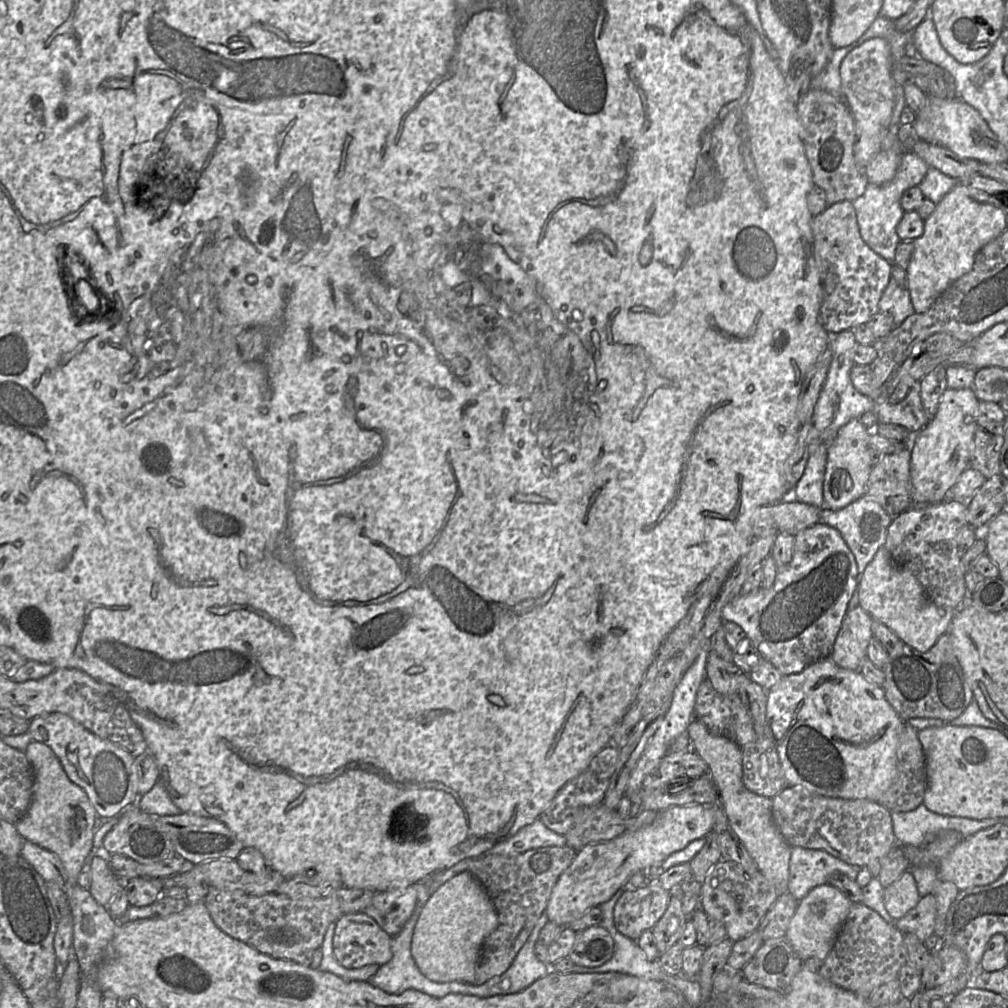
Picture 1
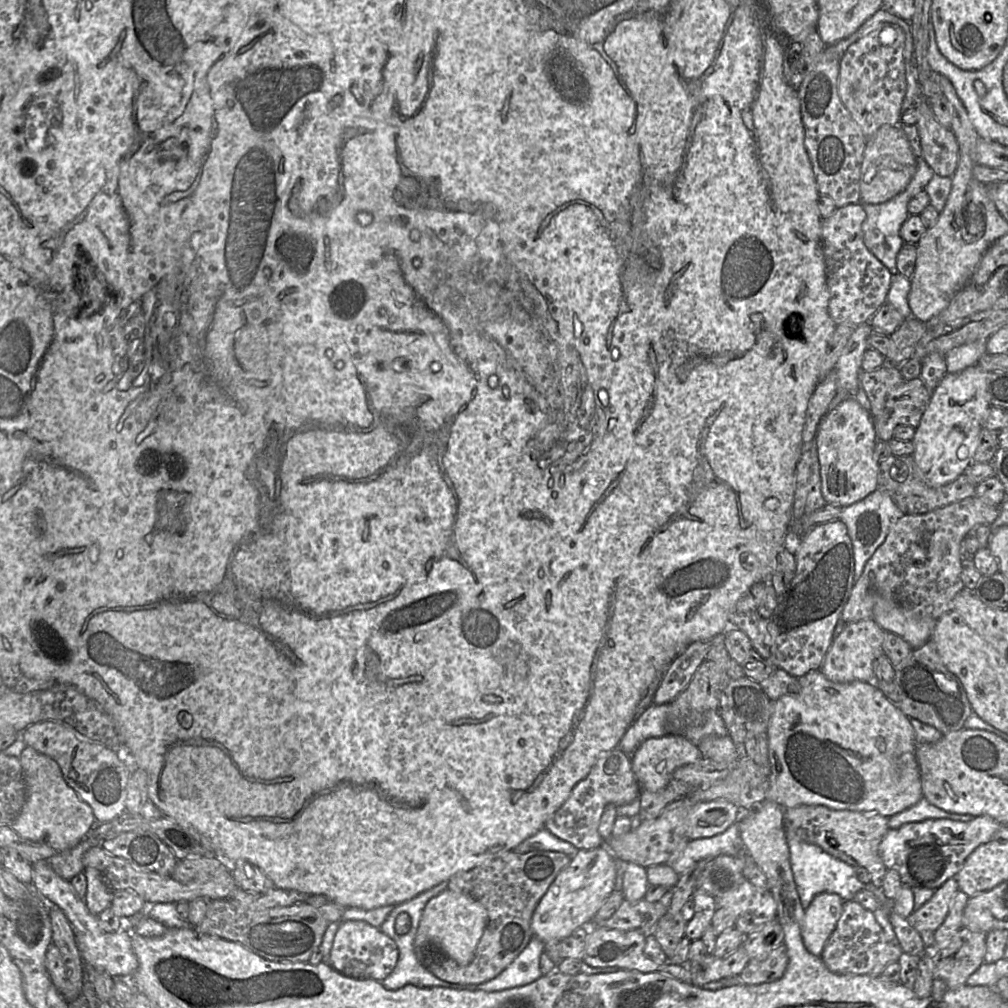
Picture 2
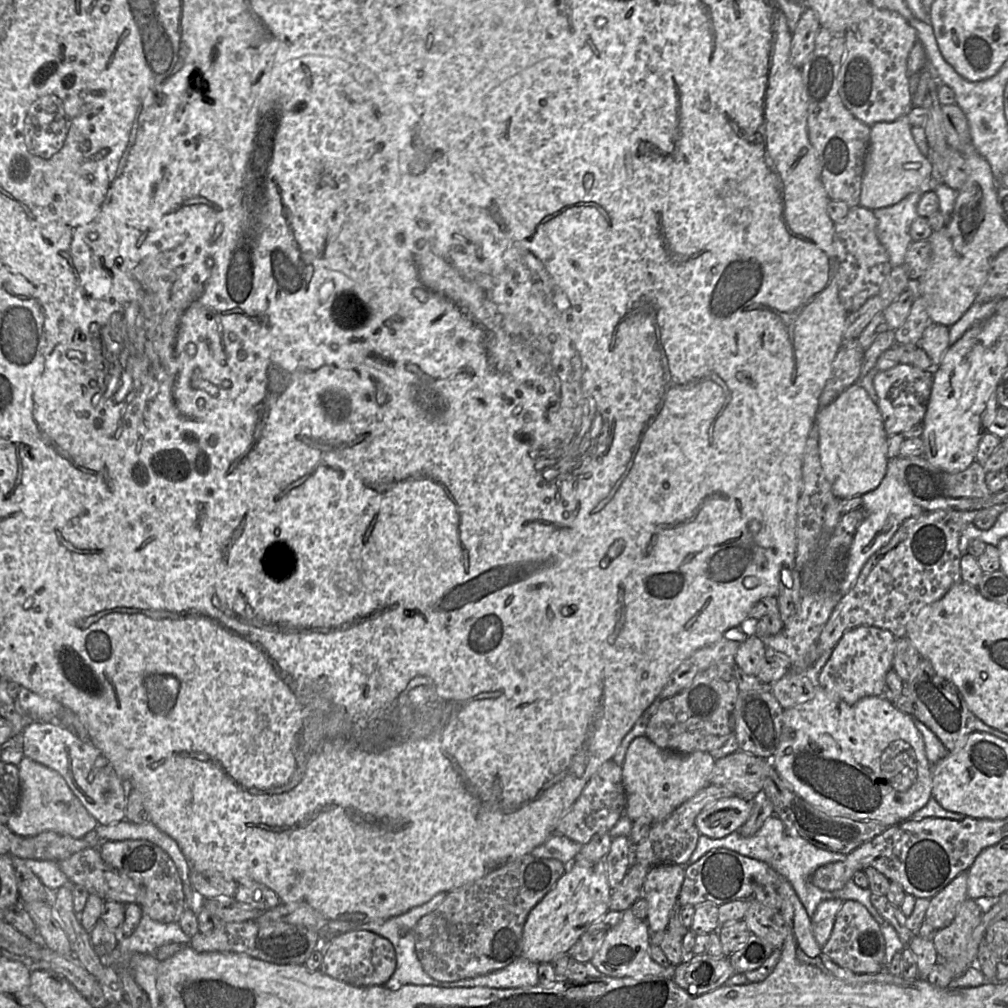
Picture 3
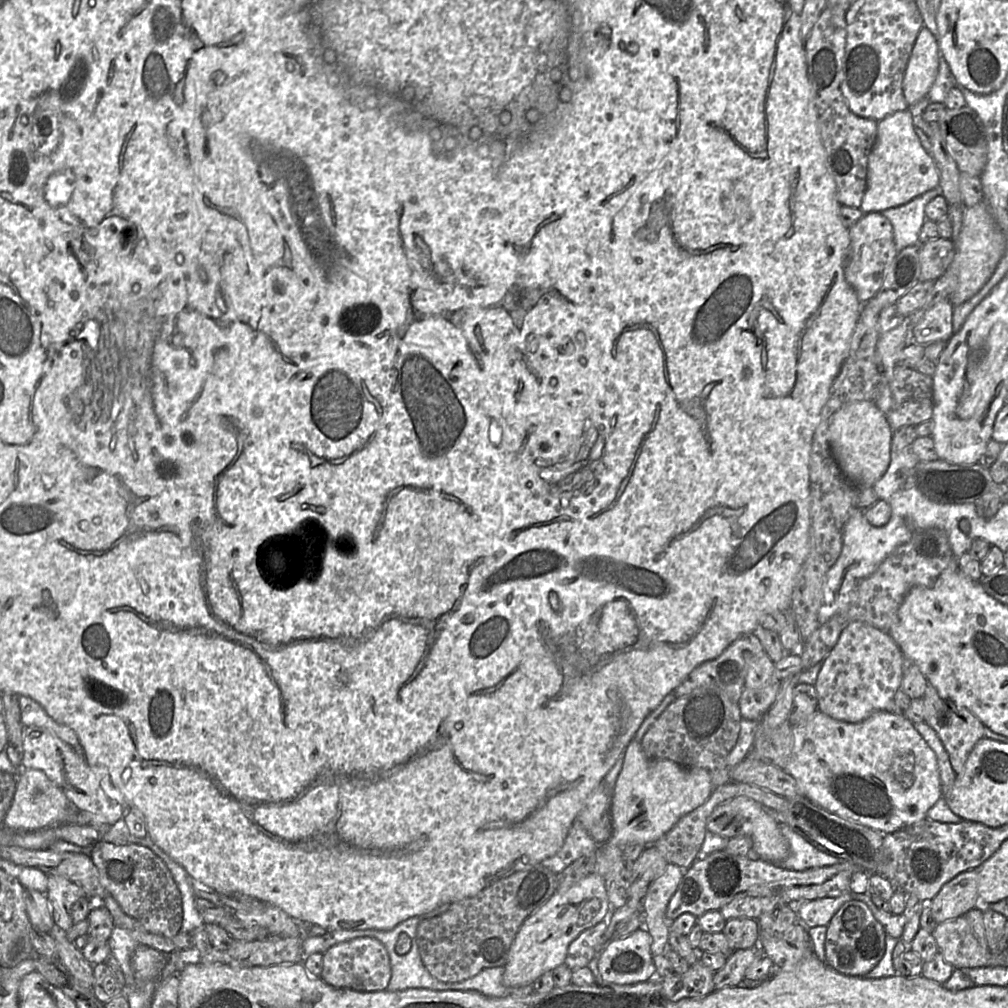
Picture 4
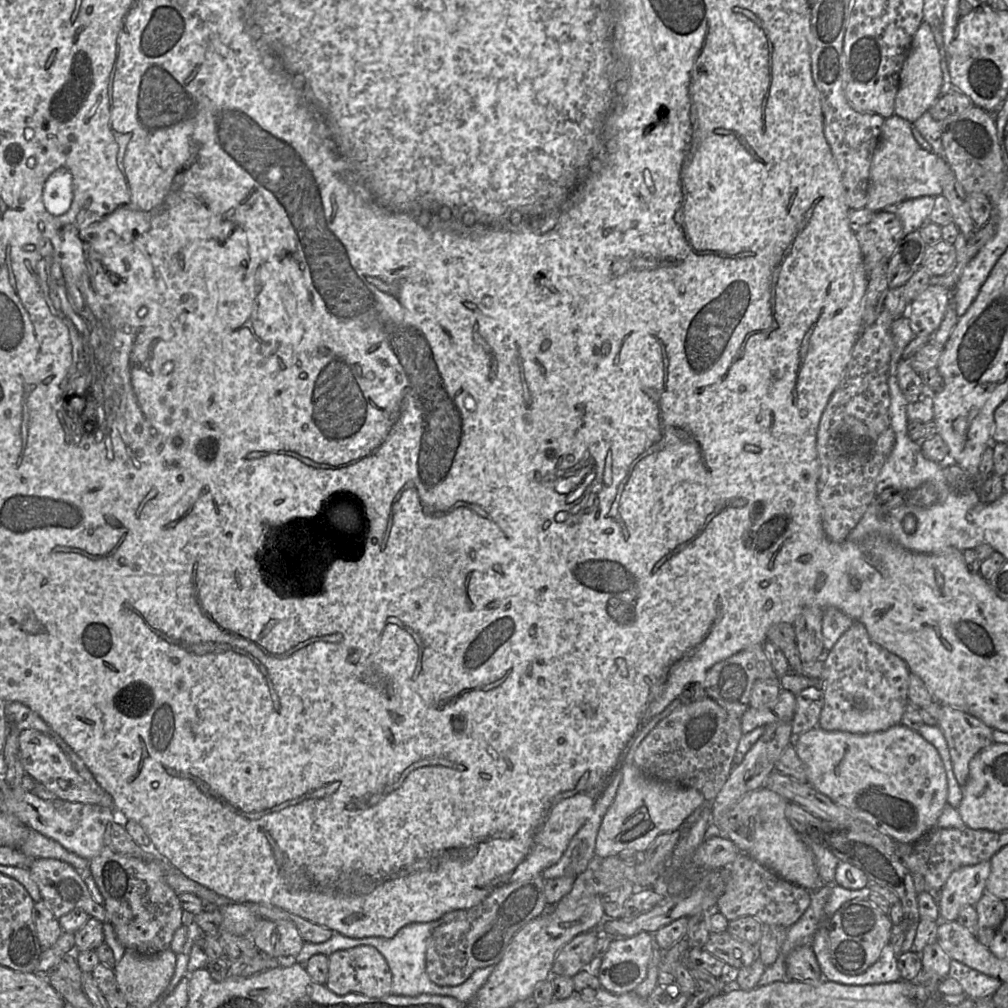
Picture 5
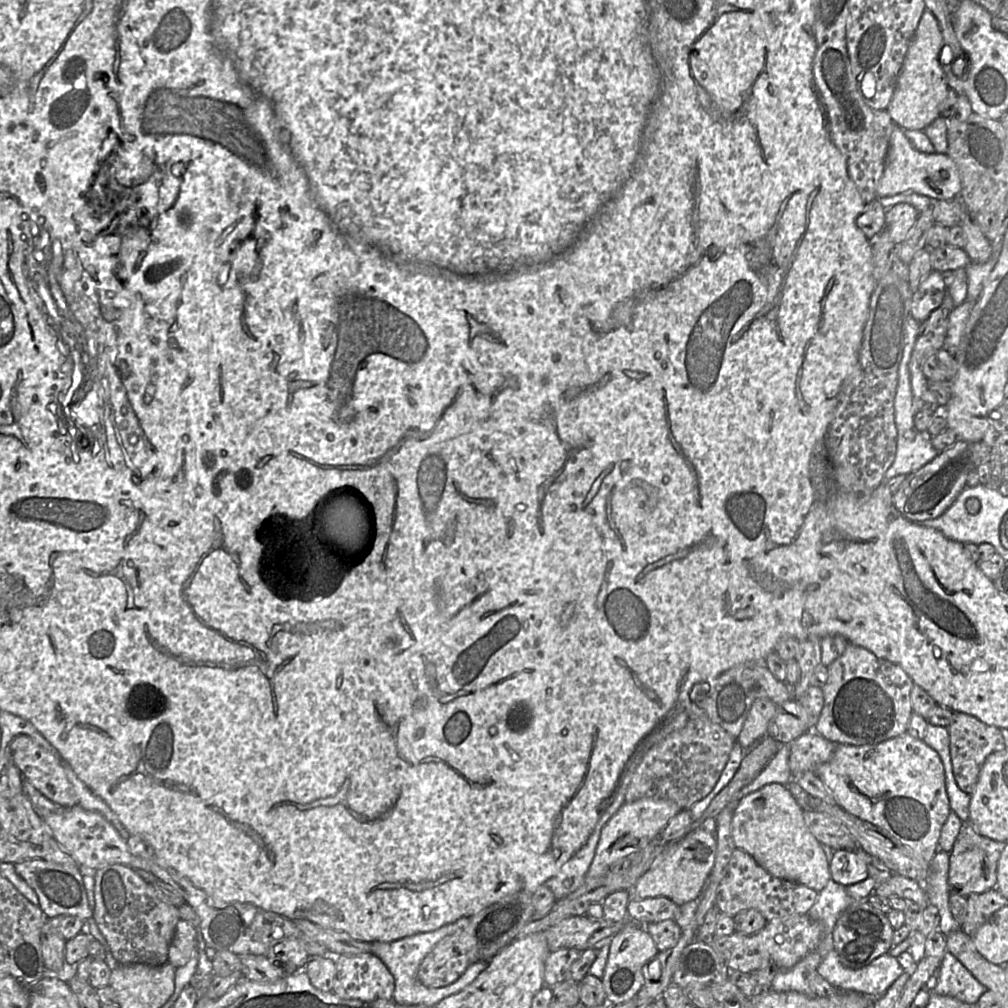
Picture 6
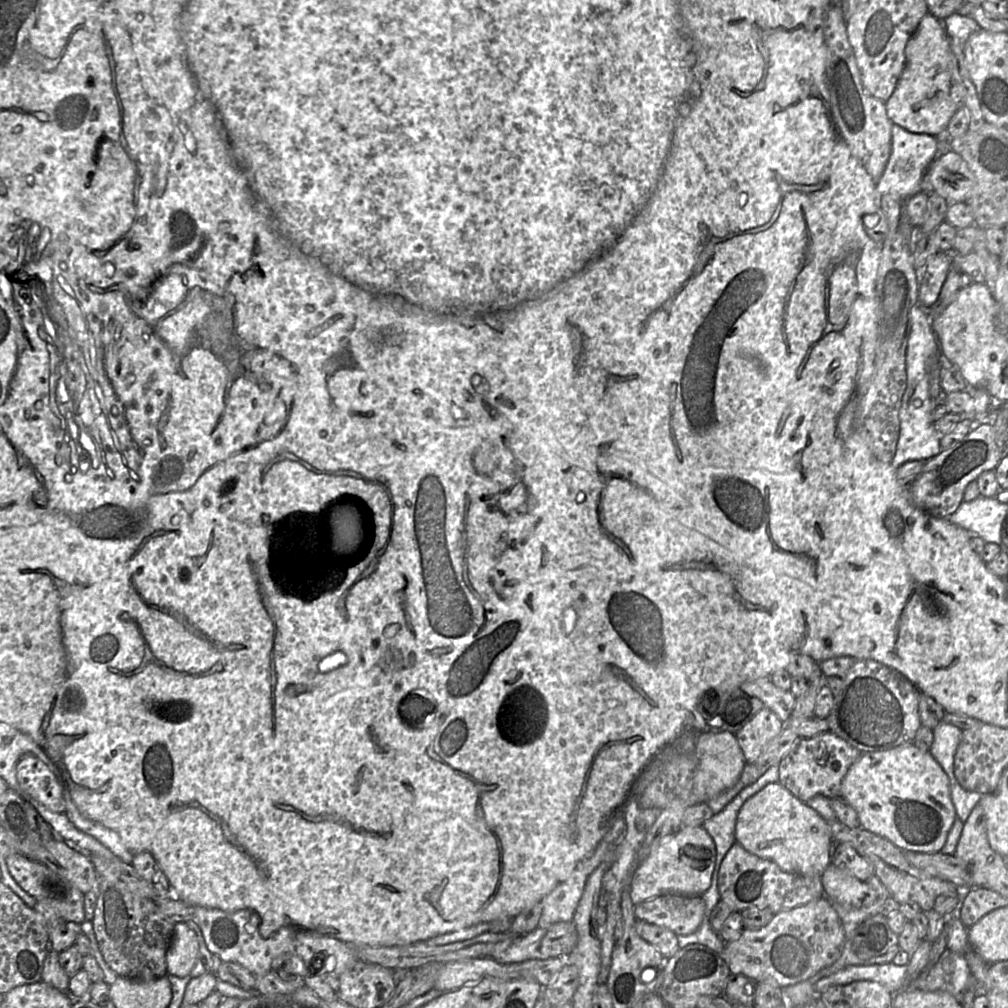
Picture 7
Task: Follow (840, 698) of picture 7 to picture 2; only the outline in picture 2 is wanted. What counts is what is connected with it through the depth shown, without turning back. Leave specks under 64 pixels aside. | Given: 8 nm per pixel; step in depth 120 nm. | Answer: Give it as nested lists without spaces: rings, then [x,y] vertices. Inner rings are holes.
[[[873,619],[845,624],[839,635],[833,639],[820,671],[834,683],[850,683],[853,681],[873,683],[875,680],[873,663],[883,654],[882,644],[885,633],[886,631]]]

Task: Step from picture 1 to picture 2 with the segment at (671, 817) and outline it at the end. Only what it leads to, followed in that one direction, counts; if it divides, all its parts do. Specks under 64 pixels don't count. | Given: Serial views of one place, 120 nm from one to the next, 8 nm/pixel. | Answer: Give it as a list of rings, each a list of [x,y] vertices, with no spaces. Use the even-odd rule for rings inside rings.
[[[726,800],[694,802],[685,819],[688,840],[709,838],[726,831],[739,820],[742,811]],[[604,845],[593,849],[580,849],[571,857],[570,863],[563,868],[538,902],[531,919],[533,936],[542,942],[552,939],[562,940],[571,935],[577,928],[587,926],[590,929],[592,918],[601,905],[614,890],[617,875],[617,859]]]

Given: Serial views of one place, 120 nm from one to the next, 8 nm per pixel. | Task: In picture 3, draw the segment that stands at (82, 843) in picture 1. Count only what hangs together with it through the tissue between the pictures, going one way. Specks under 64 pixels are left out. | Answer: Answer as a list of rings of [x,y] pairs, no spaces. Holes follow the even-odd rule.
[[[23,756],[19,768],[20,796],[17,808],[7,821],[7,827],[21,837],[53,831],[63,836],[83,838],[98,826],[64,778],[55,770]]]

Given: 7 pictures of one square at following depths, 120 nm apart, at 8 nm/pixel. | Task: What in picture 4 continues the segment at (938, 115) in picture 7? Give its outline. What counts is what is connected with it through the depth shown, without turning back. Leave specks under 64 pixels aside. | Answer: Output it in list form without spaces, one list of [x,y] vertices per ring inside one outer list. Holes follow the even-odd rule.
[[[923,26],[913,45],[903,77],[903,94],[909,106],[927,97],[938,72],[939,56],[936,38]]]

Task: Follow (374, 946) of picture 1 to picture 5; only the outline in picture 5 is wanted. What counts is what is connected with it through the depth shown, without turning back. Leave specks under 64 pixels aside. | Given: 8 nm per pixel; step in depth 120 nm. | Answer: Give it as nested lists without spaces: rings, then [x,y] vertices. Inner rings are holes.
[[[361,945],[339,950],[328,957],[329,970],[325,986],[336,995],[359,993],[371,998],[392,994],[392,974],[384,956],[372,946]]]

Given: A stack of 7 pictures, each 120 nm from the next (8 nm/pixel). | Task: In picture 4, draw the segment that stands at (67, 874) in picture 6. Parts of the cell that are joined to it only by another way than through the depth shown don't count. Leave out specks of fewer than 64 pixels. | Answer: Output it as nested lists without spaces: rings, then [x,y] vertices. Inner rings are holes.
[[[48,875],[46,897],[54,923],[68,931],[74,925],[71,917],[73,904],[87,897],[87,894],[80,886],[62,876]]]

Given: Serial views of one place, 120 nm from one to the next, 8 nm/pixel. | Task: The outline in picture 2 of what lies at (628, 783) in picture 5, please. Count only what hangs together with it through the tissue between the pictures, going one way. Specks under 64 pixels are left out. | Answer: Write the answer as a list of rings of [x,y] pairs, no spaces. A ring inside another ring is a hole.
[[[670,733],[643,741],[632,754],[631,765],[641,790],[656,792],[667,786],[678,767],[694,763],[702,757],[697,745],[684,735]]]

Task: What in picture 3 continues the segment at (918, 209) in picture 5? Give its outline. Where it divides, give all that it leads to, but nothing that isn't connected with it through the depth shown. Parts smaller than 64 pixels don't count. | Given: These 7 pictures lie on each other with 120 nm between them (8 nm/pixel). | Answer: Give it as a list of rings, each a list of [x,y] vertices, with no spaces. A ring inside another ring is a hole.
[[[934,172],[915,192],[897,204],[873,210],[877,219],[876,234],[888,253],[892,267],[904,264],[906,251],[912,242],[910,226],[918,217],[918,202],[924,193],[936,190],[940,182]]]

